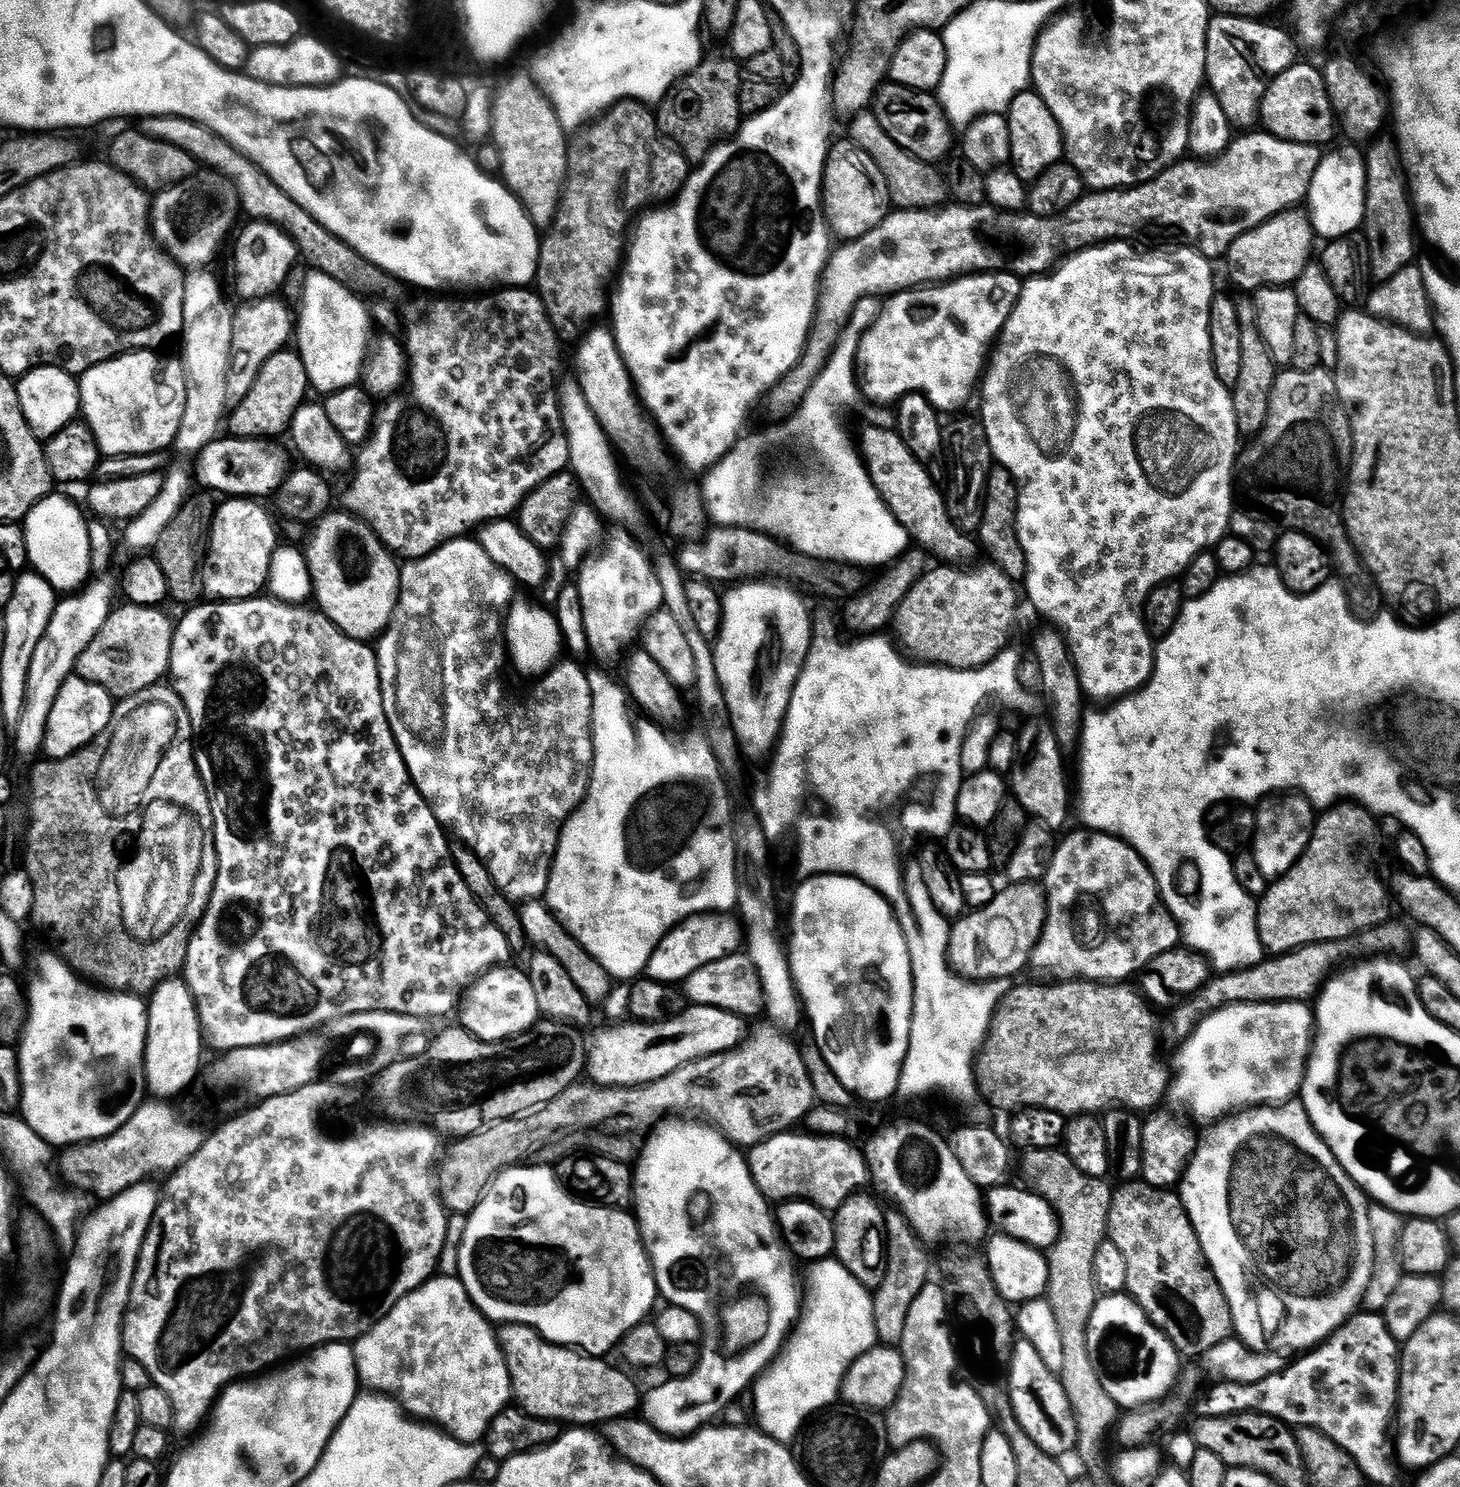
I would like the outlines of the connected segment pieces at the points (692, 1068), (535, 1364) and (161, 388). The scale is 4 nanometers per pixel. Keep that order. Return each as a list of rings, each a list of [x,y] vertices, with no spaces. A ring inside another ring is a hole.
[[[767,1023],[768,1024],[758,1025],[749,1036],[747,1033],[739,1043],[729,1048],[727,1052],[718,1052],[715,1056],[705,1056],[703,1060],[695,1060],[693,1064],[682,1066],[678,1070],[674,1070],[674,1074],[670,1074],[661,1080],[656,1080],[652,1084],[648,1084],[648,1092],[644,1092],[644,1096],[632,1096],[632,1100],[648,1100],[648,1104],[644,1104],[644,1108],[640,1108],[640,1118],[631,1118],[631,1127],[636,1129],[644,1127],[648,1123],[651,1125],[653,1123],[652,1116],[658,1115],[659,1112],[672,1110],[674,1108],[697,1108],[698,1111],[706,1115],[703,1117],[709,1118],[733,1144],[744,1150],[751,1150],[755,1144],[760,1144],[763,1140],[769,1140],[772,1136],[778,1136],[787,1133],[789,1130],[795,1129],[792,1127],[794,1127],[796,1123],[800,1124],[808,1113],[812,1111],[814,1105],[817,1103],[817,1096],[815,1094],[814,1086],[811,1084],[811,1079],[807,1073],[806,1066],[803,1064],[803,1060],[800,1057],[800,1049],[797,1041],[775,1023]]]
[[[501,1323],[498,1339],[510,1374],[515,1403],[532,1416],[563,1422],[568,1426],[602,1426],[609,1420],[631,1417],[635,1413],[632,1411],[641,1407],[642,1392],[636,1389],[635,1382],[626,1373],[619,1372],[624,1371],[619,1367],[611,1368],[606,1362],[607,1359],[589,1356],[575,1348],[552,1344],[536,1329],[528,1328],[524,1324]]]
[[[152,350],[125,352],[123,356],[115,356],[112,360],[102,362],[79,377],[82,416],[92,427],[101,457],[150,455],[173,447],[184,412],[190,408],[190,381],[179,359],[159,360],[156,356],[159,355]]]

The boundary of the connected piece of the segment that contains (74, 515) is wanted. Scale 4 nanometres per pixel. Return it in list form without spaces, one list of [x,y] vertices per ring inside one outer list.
[[[56,495],[45,496],[23,518],[24,549],[27,563],[36,574],[44,576],[57,593],[72,594],[89,583],[88,571],[94,568],[91,539],[88,536],[89,521],[84,520],[83,514],[66,497]]]

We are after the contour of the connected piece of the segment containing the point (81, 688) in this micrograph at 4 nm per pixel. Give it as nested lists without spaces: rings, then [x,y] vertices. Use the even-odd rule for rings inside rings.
[[[72,674],[61,686],[53,708],[50,710],[48,728],[45,730],[43,755],[49,760],[75,756],[82,748],[99,741],[110,726],[114,697],[101,684],[91,684],[79,674]]]

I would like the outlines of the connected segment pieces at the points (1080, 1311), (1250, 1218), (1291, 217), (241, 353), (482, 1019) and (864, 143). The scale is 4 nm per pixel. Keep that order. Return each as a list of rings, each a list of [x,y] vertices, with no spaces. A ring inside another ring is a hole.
[[[1059,1147],[1030,1148],[1023,1156],[1023,1183],[1028,1185],[1032,1178],[1036,1178],[1038,1182],[1031,1191],[1041,1196],[1047,1204],[1051,1204],[1052,1211],[1058,1217],[1060,1233],[1050,1249],[1051,1276],[1046,1299],[1057,1318],[1058,1333],[1071,1338],[1076,1330],[1069,1324],[1074,1320],[1081,1321],[1098,1299],[1094,1254],[1098,1254],[1098,1250],[1106,1242],[1113,1189],[1108,1188],[1107,1179],[1096,1179],[1084,1174]]]
[[[1293,1106],[1280,1109],[1280,1112],[1229,1115],[1227,1119],[1232,1124],[1230,1180],[1226,1188],[1220,1188],[1216,1200],[1227,1197],[1229,1206],[1220,1208],[1220,1212],[1224,1212],[1224,1224],[1228,1224],[1228,1217],[1231,1217],[1232,1232],[1228,1232],[1224,1240],[1204,1240],[1204,1236],[1198,1236],[1198,1242],[1218,1286],[1227,1292],[1232,1292],[1232,1236],[1236,1236],[1244,1248],[1249,1270],[1242,1292],[1248,1295],[1248,1309],[1232,1314],[1232,1327],[1241,1345],[1248,1347],[1249,1344],[1256,1352],[1264,1352],[1267,1348],[1277,1348],[1280,1352],[1287,1348],[1315,1349],[1336,1331],[1336,1320],[1324,1320],[1324,1312],[1328,1312],[1328,1292],[1347,1278],[1348,1223],[1354,1220],[1348,1205],[1348,1175],[1316,1132],[1305,1109]],[[1246,1136],[1250,1136],[1250,1144],[1256,1146],[1238,1146]],[[1254,1154],[1258,1154],[1254,1166],[1238,1166],[1238,1156]]]
[[[1285,210],[1277,212],[1269,217],[1267,221],[1252,228],[1249,232],[1243,232],[1240,237],[1233,242],[1226,253],[1228,260],[1228,272],[1232,275],[1232,280],[1240,288],[1245,288],[1248,294],[1255,294],[1261,288],[1271,288],[1273,286],[1292,286],[1295,285],[1303,270],[1310,261],[1312,256],[1312,238],[1314,231],[1312,221],[1309,217],[1298,212],[1300,210]]]
[[[265,298],[245,303],[244,308],[236,312],[232,320],[232,340],[230,340],[231,364],[234,370],[228,370],[228,399],[238,402],[248,393],[250,386],[262,370],[262,366],[275,352],[283,352],[289,347],[294,336],[294,312],[287,308],[280,298]]]
[[[495,965],[487,969],[476,981],[473,981],[465,991],[458,1013],[460,1012],[459,1025],[470,1031],[482,1034],[486,1038],[503,1036],[509,1039],[511,1035],[520,1034],[528,1028],[533,1029],[539,1021],[540,1003],[530,982],[527,973],[512,966]],[[498,1026],[498,1032],[492,1032]]]
[[[874,112],[857,113],[850,130],[855,144],[875,160],[879,170],[894,188],[894,198],[903,209],[932,208],[946,194],[939,174],[927,161],[918,159],[893,140]]]

